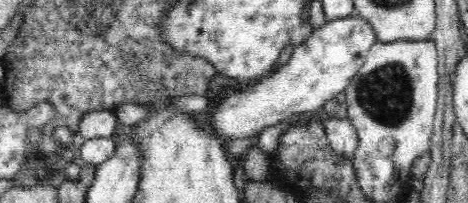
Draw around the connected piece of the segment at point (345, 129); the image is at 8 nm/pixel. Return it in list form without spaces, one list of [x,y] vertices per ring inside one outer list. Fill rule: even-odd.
[[[334,117],[322,122],[322,124],[326,129],[328,143],[332,146],[334,152],[350,160],[359,144],[358,134],[354,126],[347,118],[336,119]]]

